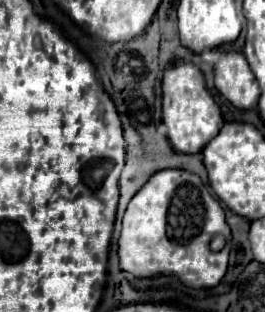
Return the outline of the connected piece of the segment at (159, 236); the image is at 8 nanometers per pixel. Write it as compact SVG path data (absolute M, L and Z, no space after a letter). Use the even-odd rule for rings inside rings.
M161 169L133 195L123 215L123 229L119 237L121 269L137 277L157 273L177 275L191 287L215 287L225 271L231 247L231 229L225 213L211 197L199 175L187 169ZM215 235L225 237L227 245L221 251L211 251L209 243Z

